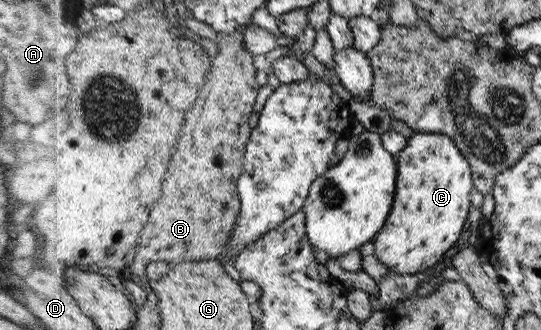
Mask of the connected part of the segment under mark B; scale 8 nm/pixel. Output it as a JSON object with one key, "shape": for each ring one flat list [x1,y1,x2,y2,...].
{"shape":[[238,29,227,35,218,34,218,54,213,60,208,83,204,86,196,106,188,111,183,134,180,135,176,153,170,160,165,181,165,193,154,206,152,215,142,233,140,246,132,262,124,271,145,287,146,267,154,261,167,261,177,264,185,261,208,260,221,257,232,241,232,235,239,225,244,211,244,200,240,195,240,178,247,172,247,149,251,143,253,127,250,123,254,115,254,105,258,101,262,85,258,83,256,57,246,47,245,30]]}

